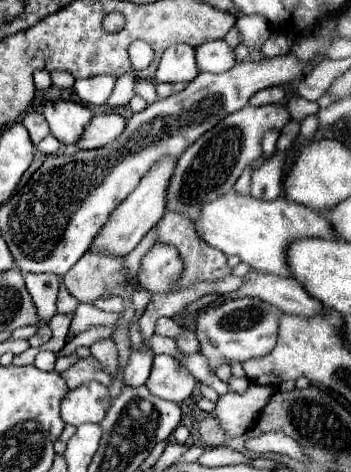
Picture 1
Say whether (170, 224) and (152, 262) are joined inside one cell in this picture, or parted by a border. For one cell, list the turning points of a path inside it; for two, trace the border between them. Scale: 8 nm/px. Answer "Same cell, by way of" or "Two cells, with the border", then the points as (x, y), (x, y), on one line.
Two cells, with the border (156, 243), (169, 244), (171, 247), (174, 247), (180, 255), (181, 263), (183, 263), (180, 279), (173, 285), (173, 289), (169, 293)

